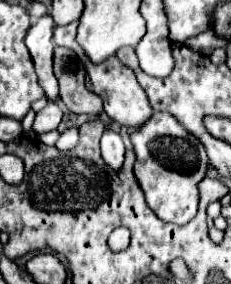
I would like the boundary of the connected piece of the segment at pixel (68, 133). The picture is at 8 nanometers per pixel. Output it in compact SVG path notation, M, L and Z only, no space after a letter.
M72 127L72 129L66 129L64 133L60 133L60 137L58 137L58 141L56 141L54 147L56 147L58 151L68 151L68 149L72 149L76 143L78 143L78 129Z

